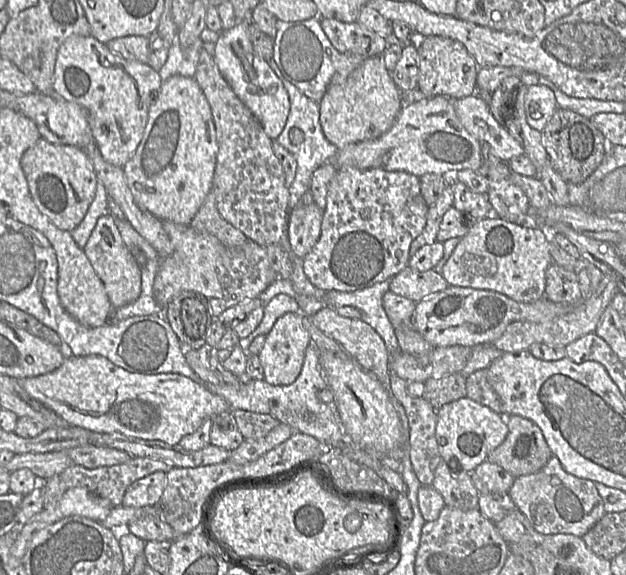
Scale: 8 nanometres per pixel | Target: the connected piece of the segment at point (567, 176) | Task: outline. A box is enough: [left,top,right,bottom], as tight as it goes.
[542,107,608,184]

